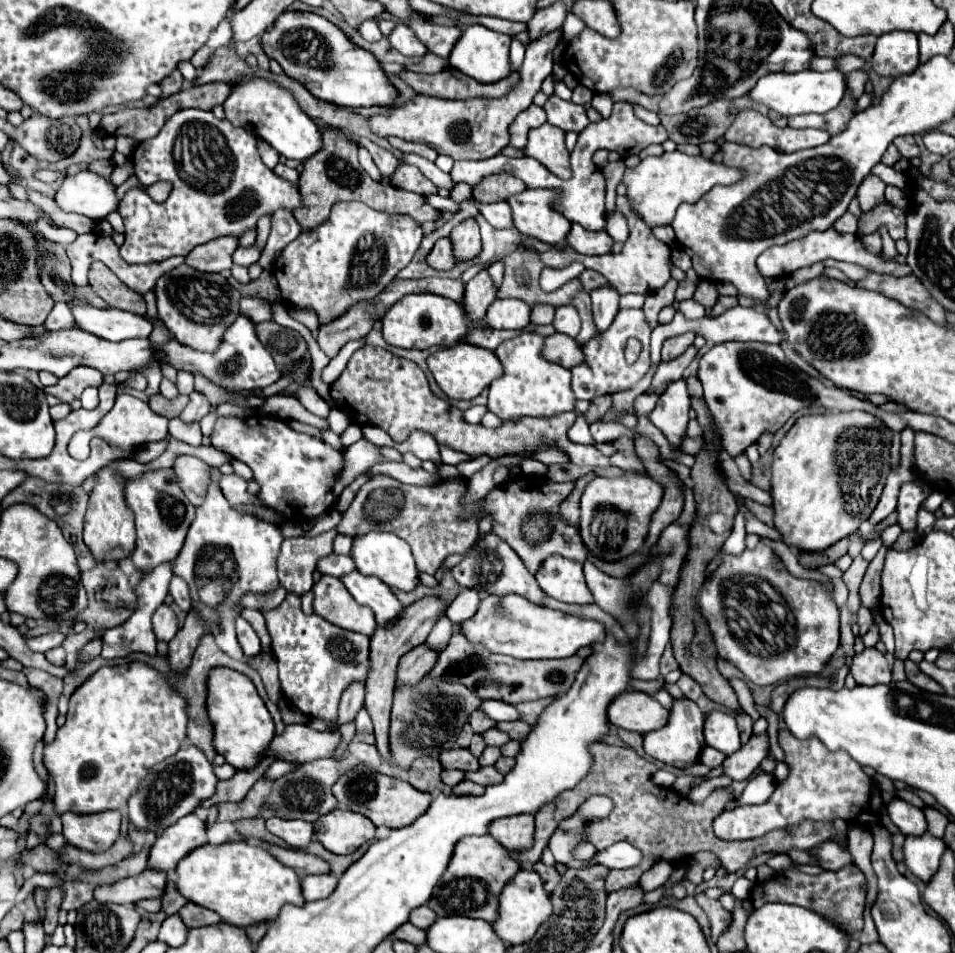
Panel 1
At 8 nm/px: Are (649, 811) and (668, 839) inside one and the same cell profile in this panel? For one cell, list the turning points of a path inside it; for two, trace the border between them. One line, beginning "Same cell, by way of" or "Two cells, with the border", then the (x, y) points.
Same cell, by way of (661, 825)

